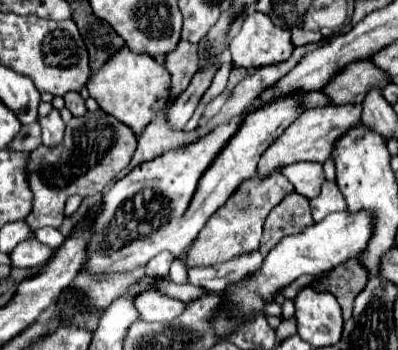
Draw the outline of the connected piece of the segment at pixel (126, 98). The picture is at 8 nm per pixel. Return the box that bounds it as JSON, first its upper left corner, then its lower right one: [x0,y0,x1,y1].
[87,46,169,134]

